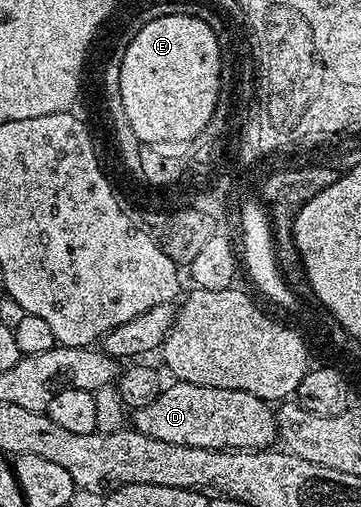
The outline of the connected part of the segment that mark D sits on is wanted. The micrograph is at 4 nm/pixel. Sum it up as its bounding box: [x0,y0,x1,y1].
[132,381,279,451]

